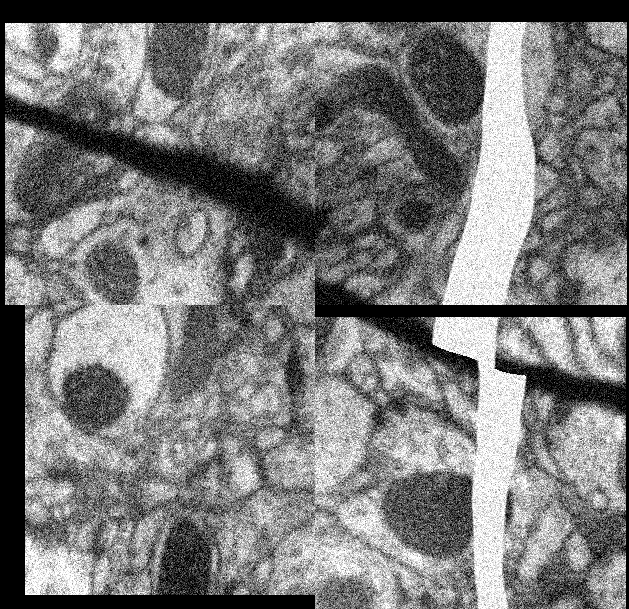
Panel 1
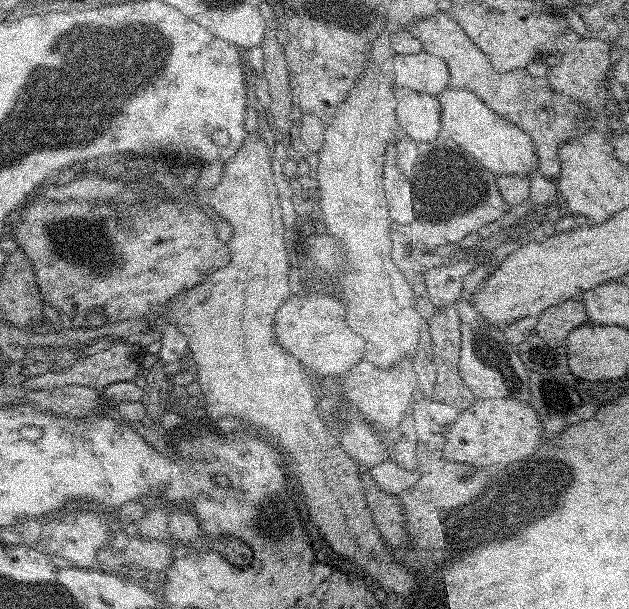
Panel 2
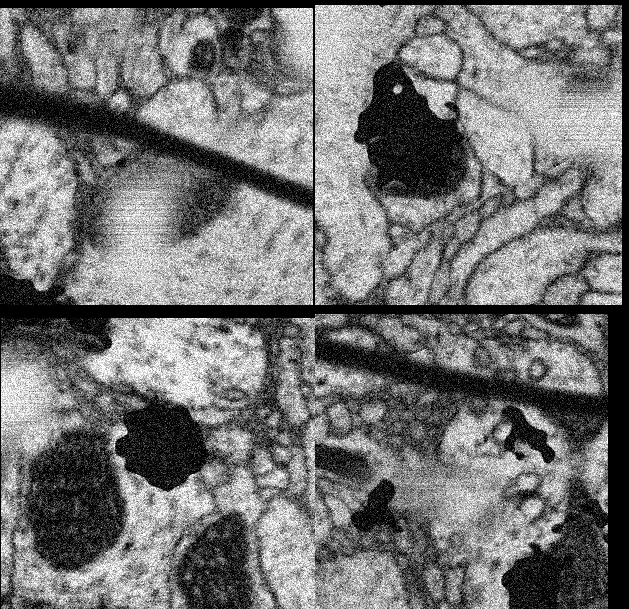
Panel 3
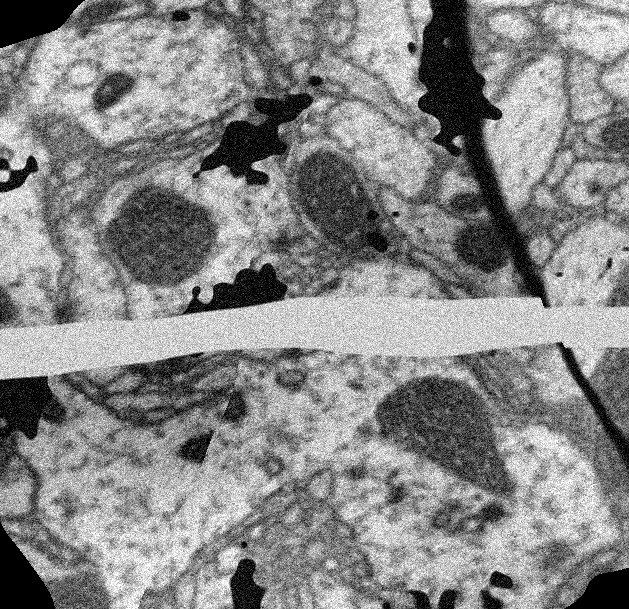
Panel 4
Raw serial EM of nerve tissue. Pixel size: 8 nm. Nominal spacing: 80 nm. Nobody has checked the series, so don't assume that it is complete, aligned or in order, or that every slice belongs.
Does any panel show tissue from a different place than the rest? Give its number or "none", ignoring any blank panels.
1

